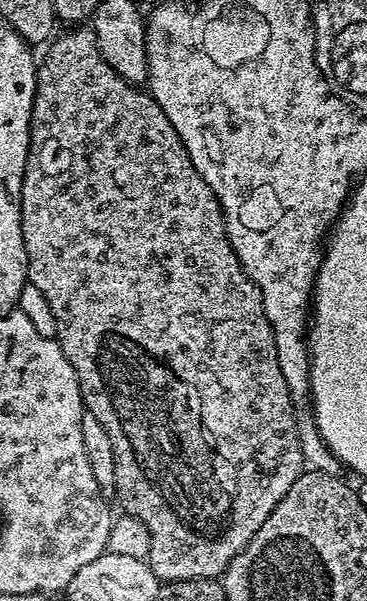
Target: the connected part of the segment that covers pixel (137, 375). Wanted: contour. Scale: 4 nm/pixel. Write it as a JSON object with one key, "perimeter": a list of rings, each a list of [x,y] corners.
{"perimeter":[[[69,27],[65,30],[61,38],[58,36],[44,50],[45,58],[40,58],[37,67],[29,154],[21,188],[21,230],[29,256],[27,281],[43,291],[43,299],[47,299],[55,314],[56,339],[71,367],[75,367],[87,412],[95,415],[95,419],[103,423],[107,435],[111,435],[115,455],[113,489],[125,508],[122,510],[128,516],[139,519],[151,535],[151,551],[147,558],[151,571],[161,583],[220,578],[231,559],[249,546],[255,531],[263,527],[267,515],[275,511],[283,495],[291,491],[291,483],[295,483],[306,468],[297,434],[298,414],[293,413],[295,402],[279,367],[275,335],[263,307],[263,295],[239,263],[229,242],[225,216],[217,196],[211,187],[207,187],[199,171],[195,171],[195,163],[191,163],[191,155],[187,155],[187,147],[183,147],[179,131],[171,127],[171,119],[163,115],[163,107],[159,107],[159,103],[155,103],[144,88],[121,78],[108,65],[100,54],[91,28]]]}

